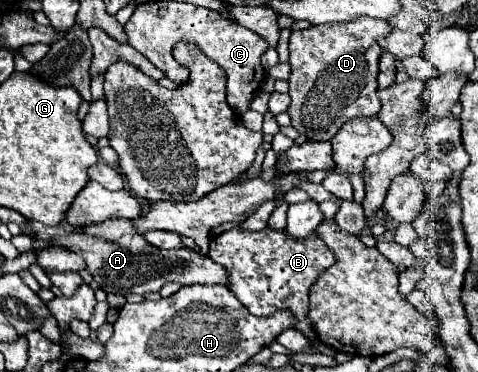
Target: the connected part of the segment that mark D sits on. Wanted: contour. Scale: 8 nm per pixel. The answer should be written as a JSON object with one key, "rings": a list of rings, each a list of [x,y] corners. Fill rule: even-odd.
{"rings":[[[361,16],[353,22],[319,24],[307,30],[295,30],[289,42],[289,116],[293,128],[309,140],[325,142],[351,118],[377,116],[381,102],[377,98],[377,74],[381,50],[377,38],[389,34],[389,22]]]}

